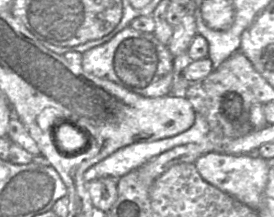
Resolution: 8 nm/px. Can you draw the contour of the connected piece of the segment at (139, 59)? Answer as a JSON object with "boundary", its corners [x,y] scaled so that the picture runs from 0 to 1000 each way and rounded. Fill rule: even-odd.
{"boundary":[[[474,120],[434,143],[394,194],[299,249],[307,327],[526,447],[588,447],[620,433],[631,378],[631,258],[613,212],[562,161],[500,143]]]}

